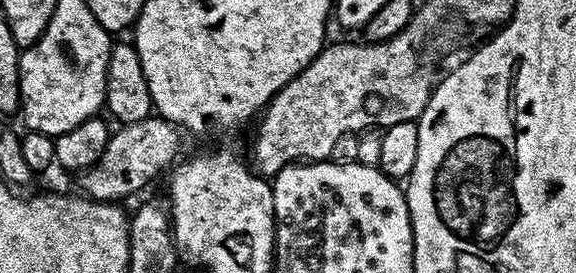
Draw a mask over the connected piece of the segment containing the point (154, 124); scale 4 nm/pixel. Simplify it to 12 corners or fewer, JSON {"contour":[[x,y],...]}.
{"contour":[[164,118],[121,125],[79,175],[93,202],[119,203],[177,161]]}

